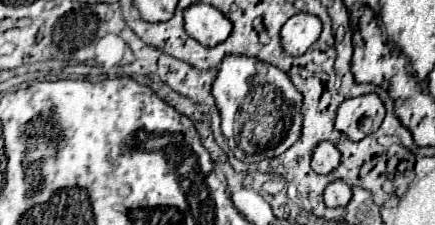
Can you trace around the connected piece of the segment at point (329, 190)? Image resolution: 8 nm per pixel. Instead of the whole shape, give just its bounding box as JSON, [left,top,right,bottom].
[325,180,353,208]

